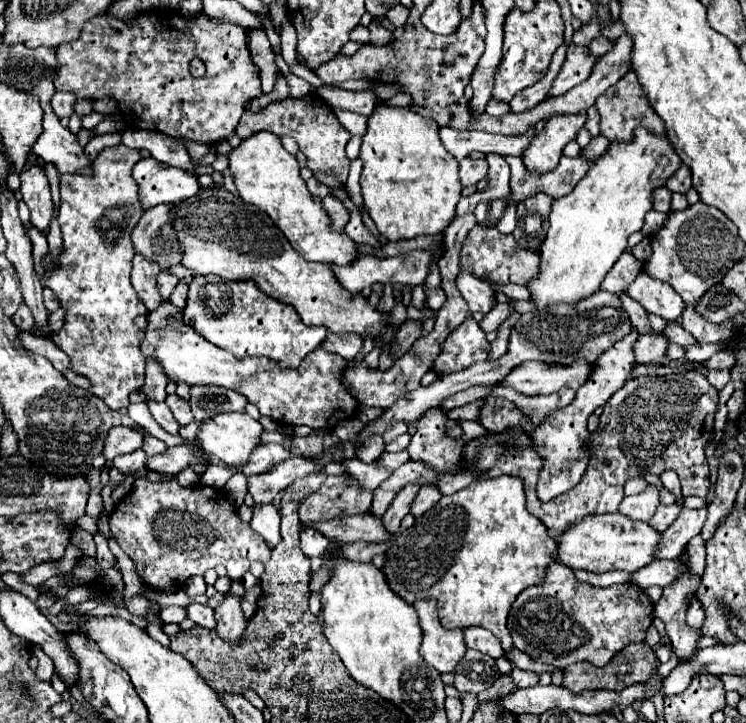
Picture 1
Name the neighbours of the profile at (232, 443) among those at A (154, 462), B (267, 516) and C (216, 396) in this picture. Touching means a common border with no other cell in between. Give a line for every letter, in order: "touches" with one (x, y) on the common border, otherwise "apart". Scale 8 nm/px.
A: touches (200, 448)
B: apart
C: touches (222, 413)

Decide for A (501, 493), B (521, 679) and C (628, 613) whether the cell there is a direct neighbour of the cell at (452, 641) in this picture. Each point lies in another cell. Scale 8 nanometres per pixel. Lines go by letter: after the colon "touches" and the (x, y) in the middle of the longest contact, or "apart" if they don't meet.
A: touches (437, 613)
B: apart
C: apart

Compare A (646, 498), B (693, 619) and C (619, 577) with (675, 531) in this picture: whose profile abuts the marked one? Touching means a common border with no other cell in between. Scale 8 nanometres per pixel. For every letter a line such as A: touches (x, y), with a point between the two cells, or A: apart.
A: apart
B: apart
C: apart

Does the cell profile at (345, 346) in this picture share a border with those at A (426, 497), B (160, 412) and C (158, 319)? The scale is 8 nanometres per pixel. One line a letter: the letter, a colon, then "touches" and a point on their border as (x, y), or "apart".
A: apart
B: apart
C: touches (333, 353)

